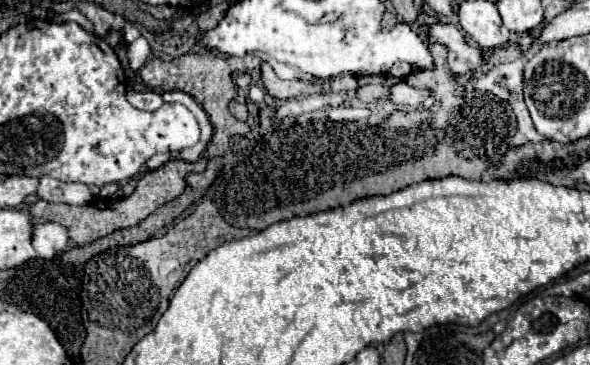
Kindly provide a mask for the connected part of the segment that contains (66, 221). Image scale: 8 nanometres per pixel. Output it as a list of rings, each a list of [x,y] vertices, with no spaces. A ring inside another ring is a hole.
[[[180,159],[178,161],[168,161],[166,165],[162,165],[162,167],[154,169],[154,171],[148,171],[138,181],[136,191],[130,197],[115,199],[115,201],[102,199],[98,203],[90,203],[90,205],[84,205],[84,207],[72,207],[72,205],[66,205],[66,203],[36,201],[30,207],[30,213],[36,219],[48,219],[48,221],[56,221],[56,223],[64,225],[68,229],[70,239],[76,245],[88,245],[88,243],[92,243],[92,241],[96,241],[96,239],[100,239],[104,235],[110,235],[110,233],[114,233],[118,229],[126,229],[126,227],[138,225],[150,213],[154,213],[158,207],[162,207],[168,201],[172,201],[178,195],[182,195],[184,187],[186,187],[186,175],[190,171],[202,171],[202,169],[204,167],[198,167],[198,161],[196,163],[180,163]]]

